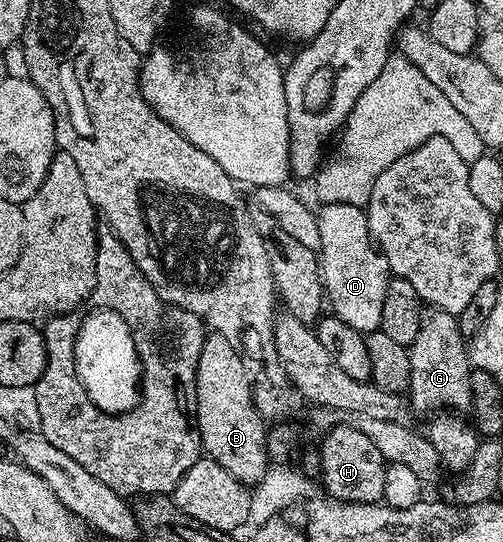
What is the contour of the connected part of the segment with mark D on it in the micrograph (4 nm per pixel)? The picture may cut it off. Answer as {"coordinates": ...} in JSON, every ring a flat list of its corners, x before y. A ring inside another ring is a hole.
{"coordinates":[[329,204,318,207,315,219,321,244,317,251,323,272,326,301,342,325,366,336,378,330,381,308,385,305,385,288,389,271,383,253,371,238,364,207,353,204]]}

